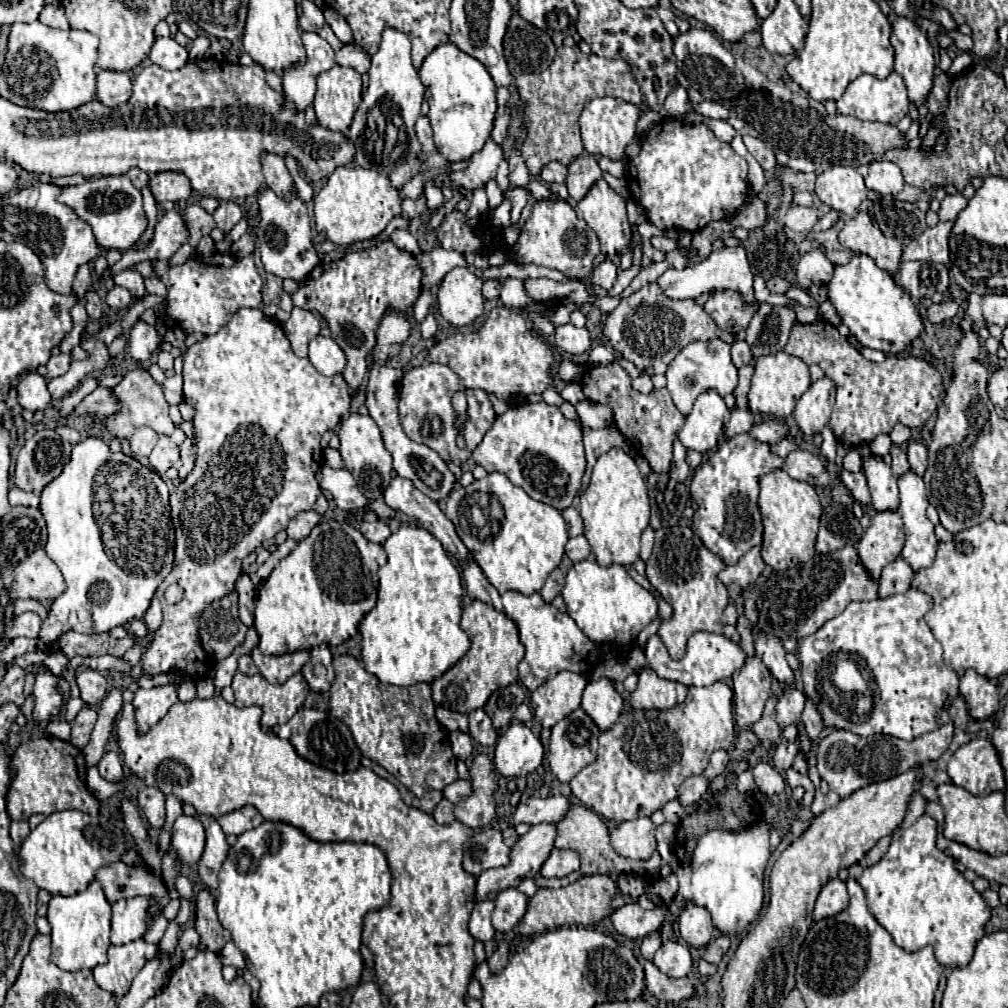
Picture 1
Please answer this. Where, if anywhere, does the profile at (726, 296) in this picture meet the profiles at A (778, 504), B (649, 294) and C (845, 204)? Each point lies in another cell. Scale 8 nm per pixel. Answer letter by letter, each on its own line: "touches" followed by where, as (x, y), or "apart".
A: apart
B: touches (715, 322)
C: apart

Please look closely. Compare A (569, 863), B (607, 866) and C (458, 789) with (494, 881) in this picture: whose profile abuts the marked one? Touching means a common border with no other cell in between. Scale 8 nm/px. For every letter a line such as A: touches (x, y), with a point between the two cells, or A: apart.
A: touches (545, 860)
B: touches (555, 835)
C: apart

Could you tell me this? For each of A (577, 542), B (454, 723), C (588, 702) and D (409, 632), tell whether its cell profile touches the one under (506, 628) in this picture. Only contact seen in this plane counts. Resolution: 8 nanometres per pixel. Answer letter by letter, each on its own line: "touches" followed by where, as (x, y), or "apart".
A: apart
B: touches (450, 709)
C: apart
D: touches (465, 652)

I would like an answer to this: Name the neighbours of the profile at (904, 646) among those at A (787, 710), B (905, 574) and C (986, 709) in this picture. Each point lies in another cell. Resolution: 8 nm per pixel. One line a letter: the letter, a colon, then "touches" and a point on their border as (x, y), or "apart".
A: touches (804, 692)
B: touches (894, 593)
C: touches (959, 685)

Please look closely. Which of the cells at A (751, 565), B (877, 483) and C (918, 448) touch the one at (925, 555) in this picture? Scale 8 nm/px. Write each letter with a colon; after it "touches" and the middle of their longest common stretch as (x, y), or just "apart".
A: apart
B: touches (898, 493)
C: touches (915, 472)

